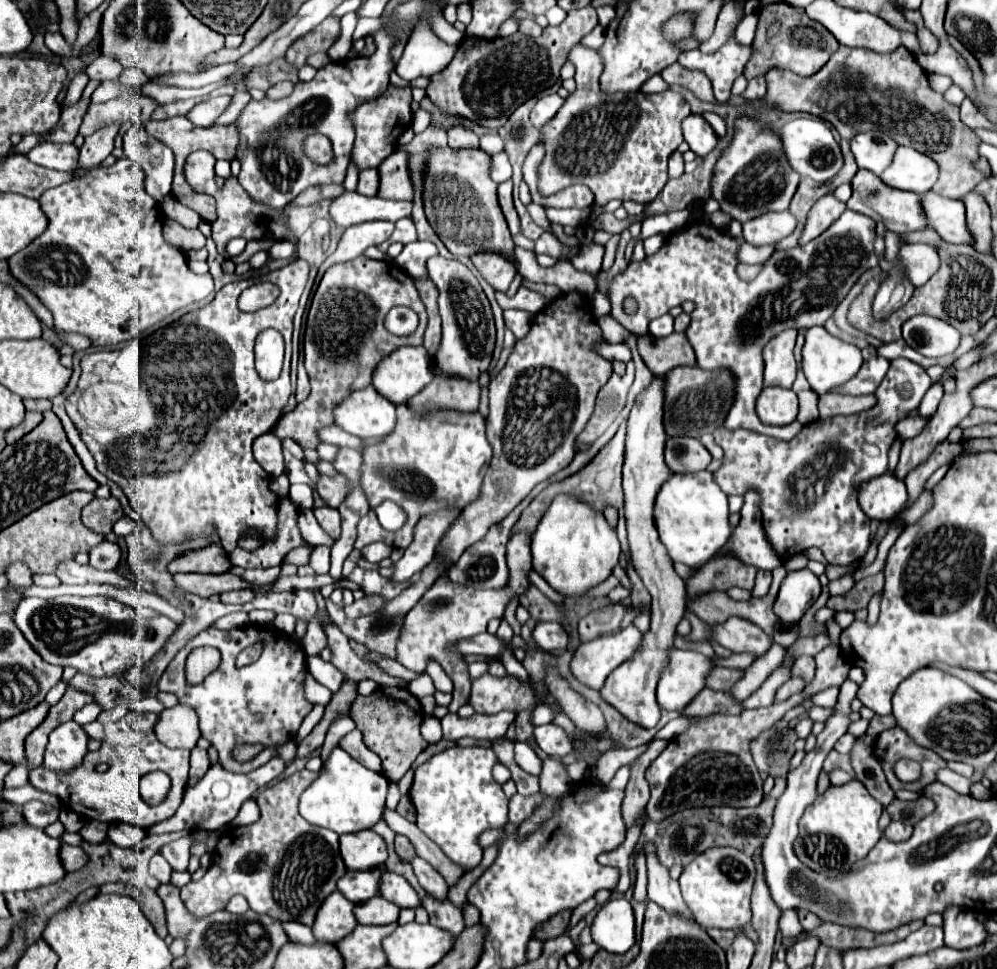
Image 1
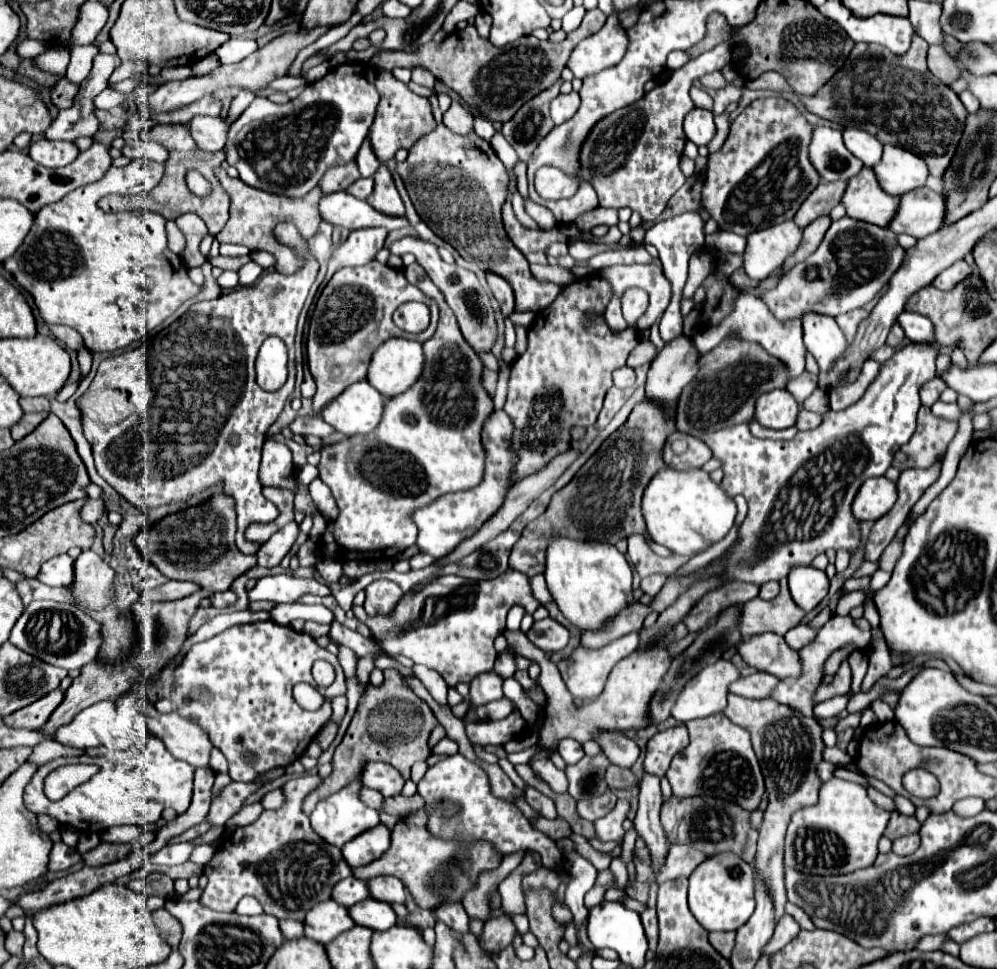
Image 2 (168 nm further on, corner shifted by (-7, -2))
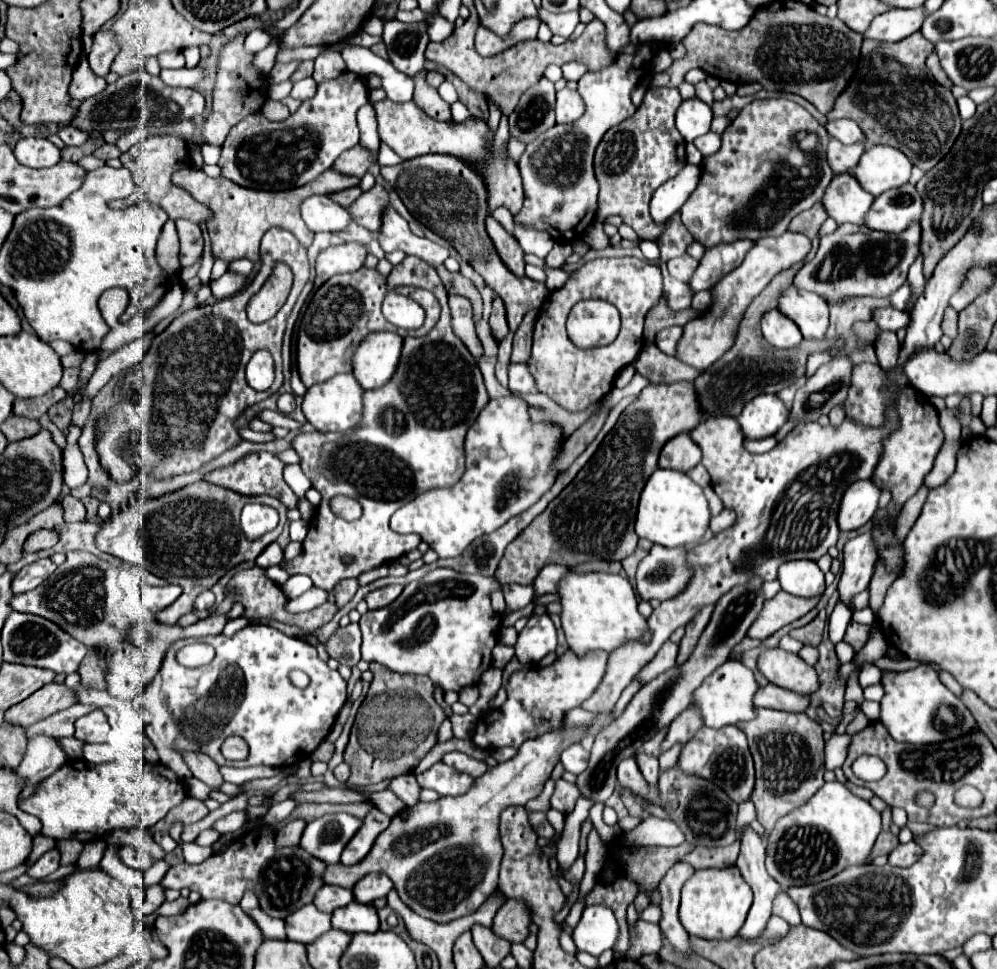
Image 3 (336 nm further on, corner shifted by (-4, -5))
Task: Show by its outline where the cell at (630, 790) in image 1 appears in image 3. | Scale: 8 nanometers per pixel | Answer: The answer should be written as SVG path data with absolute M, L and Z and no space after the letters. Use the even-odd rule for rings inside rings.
M687 708L681 716L677 716L673 720L673 724L669 726L669 732L665 736L665 740L661 742L661 750L667 752L669 748L673 748L675 744L685 744L689 742L697 730L703 726L703 720L699 716L699 712L695 708Z

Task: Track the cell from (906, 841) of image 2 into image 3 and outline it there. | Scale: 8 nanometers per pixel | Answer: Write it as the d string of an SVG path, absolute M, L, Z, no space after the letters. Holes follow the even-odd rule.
M911 840L907 844L899 844L891 854L889 854L889 864L891 866L899 866L899 868L907 868L909 864L915 864L921 858L923 850Z

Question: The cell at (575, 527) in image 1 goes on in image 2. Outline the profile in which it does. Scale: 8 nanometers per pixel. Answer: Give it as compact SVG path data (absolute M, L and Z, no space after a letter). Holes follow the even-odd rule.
M552 537L546 553L544 577L558 609L576 629L580 629L580 633L602 631L610 617L616 617L634 601L632 567L628 565L626 557L608 543L588 543Z

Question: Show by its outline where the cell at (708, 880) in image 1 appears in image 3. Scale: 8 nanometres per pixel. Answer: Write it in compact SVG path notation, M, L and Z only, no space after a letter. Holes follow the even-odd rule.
M735 866L697 870L681 890L679 918L691 936L705 940L729 940L737 936L751 908L753 892Z

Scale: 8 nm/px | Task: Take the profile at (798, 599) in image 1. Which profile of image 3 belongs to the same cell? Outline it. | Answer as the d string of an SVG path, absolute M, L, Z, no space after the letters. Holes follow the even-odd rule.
M793 560L781 564L779 578L781 588L799 598L821 596L825 590L825 578L813 560Z

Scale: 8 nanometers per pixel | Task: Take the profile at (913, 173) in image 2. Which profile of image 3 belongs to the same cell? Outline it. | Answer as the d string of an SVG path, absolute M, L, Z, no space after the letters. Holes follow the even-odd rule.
M873 146L863 152L859 164L851 174L873 196L899 188L911 178L911 160L891 146Z

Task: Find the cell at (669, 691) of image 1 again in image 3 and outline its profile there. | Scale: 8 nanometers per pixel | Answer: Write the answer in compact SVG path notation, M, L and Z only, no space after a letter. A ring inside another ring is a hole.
M727 660L721 664L711 676L703 680L703 684L693 692L693 708L697 708L703 716L705 726L709 728L721 728L727 724L737 724L741 720L751 720L755 716L753 708L753 694L757 692L755 676L749 668L745 668L739 660Z

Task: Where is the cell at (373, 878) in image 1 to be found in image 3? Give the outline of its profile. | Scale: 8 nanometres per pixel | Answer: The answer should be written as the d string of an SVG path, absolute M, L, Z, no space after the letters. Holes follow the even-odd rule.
M327 884L325 888L321 888L315 896L315 906L321 912L333 912L335 908L347 906L349 902L353 902L353 890L349 888L341 888L341 886L331 886Z

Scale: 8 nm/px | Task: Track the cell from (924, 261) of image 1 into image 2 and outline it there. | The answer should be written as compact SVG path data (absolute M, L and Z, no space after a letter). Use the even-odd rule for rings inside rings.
M956 261L956 265L952 265L950 269L946 269L944 273L940 273L940 277L936 277L934 287L936 289L944 289L950 291L954 285L958 285L960 281L964 281L968 275L972 275L972 267L966 261Z

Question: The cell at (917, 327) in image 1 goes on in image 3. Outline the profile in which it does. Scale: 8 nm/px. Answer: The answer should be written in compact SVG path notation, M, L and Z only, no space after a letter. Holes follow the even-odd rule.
M879 308L879 310L873 312L873 320L877 320L881 330L897 332L897 330L909 326L911 316L909 316L909 312L901 312L901 310L895 310L895 308Z

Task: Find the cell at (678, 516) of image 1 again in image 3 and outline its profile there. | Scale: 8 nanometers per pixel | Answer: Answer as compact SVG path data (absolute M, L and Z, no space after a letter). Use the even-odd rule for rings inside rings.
M663 468L651 474L641 492L637 510L635 532L639 534L639 538L647 538L653 544L661 544L665 548L687 546L703 538L703 534L709 528L709 522L711 522L711 510L703 494L703 488L697 486L687 474Z

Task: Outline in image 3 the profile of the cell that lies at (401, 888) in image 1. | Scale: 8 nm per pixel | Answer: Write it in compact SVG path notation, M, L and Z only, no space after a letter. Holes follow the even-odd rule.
M367 874L367 876L363 876L361 882L357 882L353 886L353 894L355 894L357 902L371 904L379 898L385 898L391 888L393 888L393 882L389 880L389 876L385 876L385 874Z

